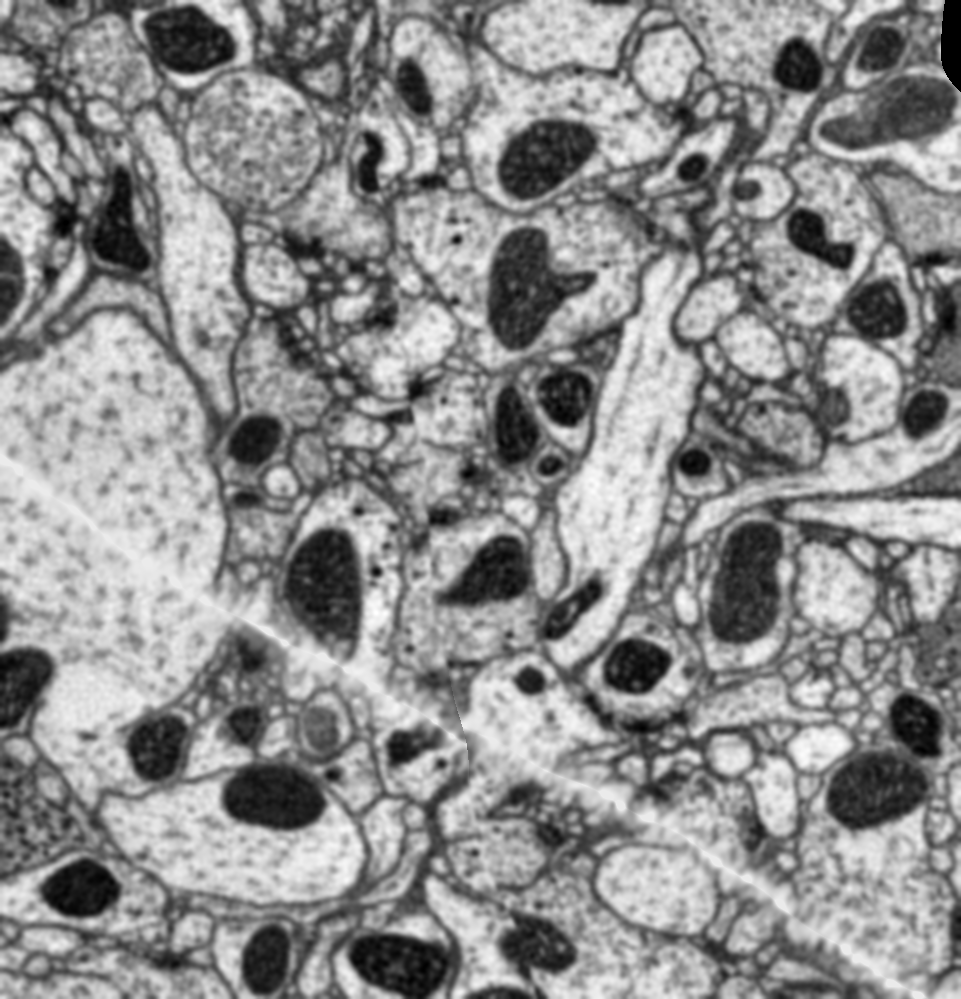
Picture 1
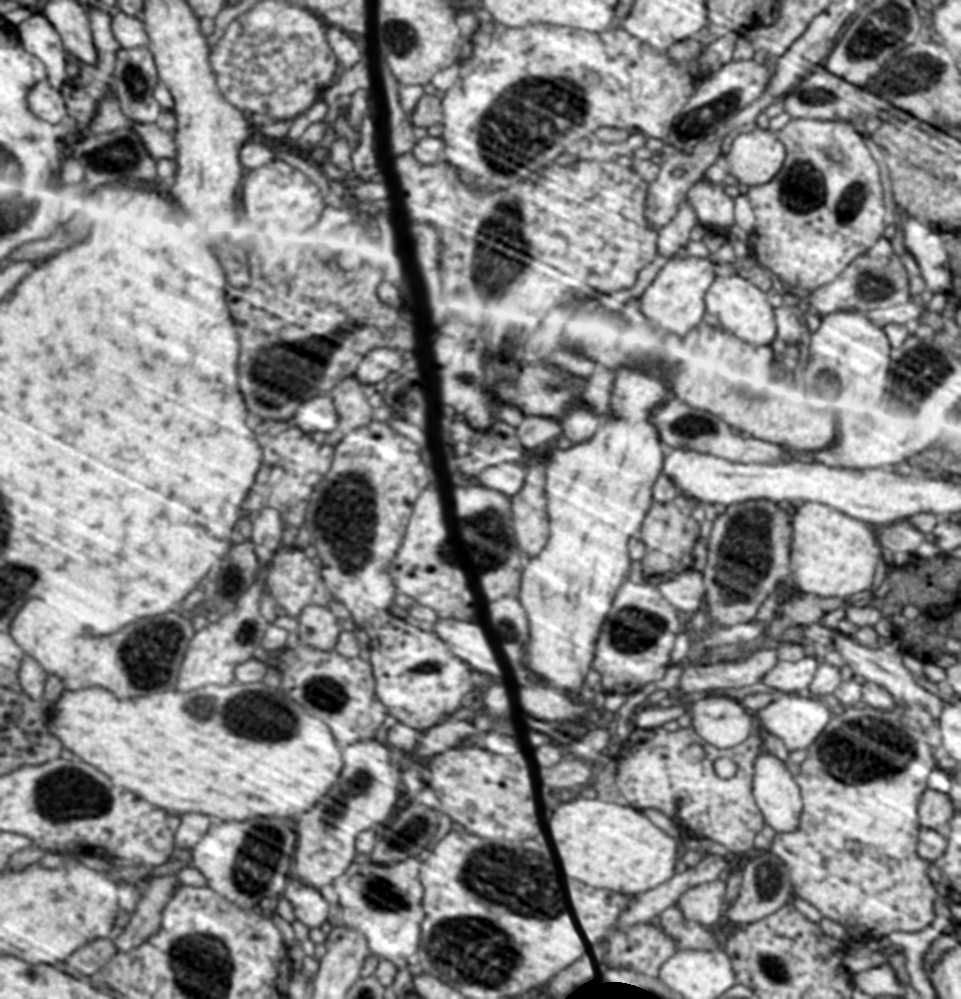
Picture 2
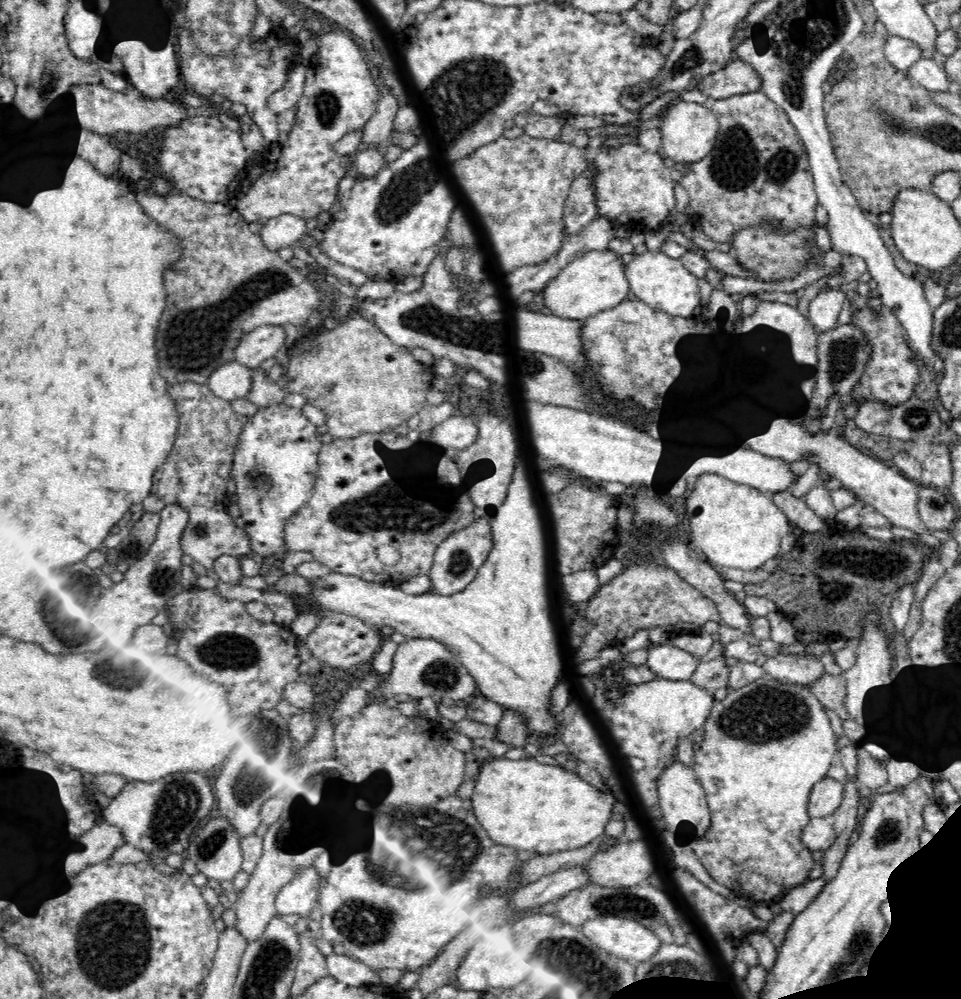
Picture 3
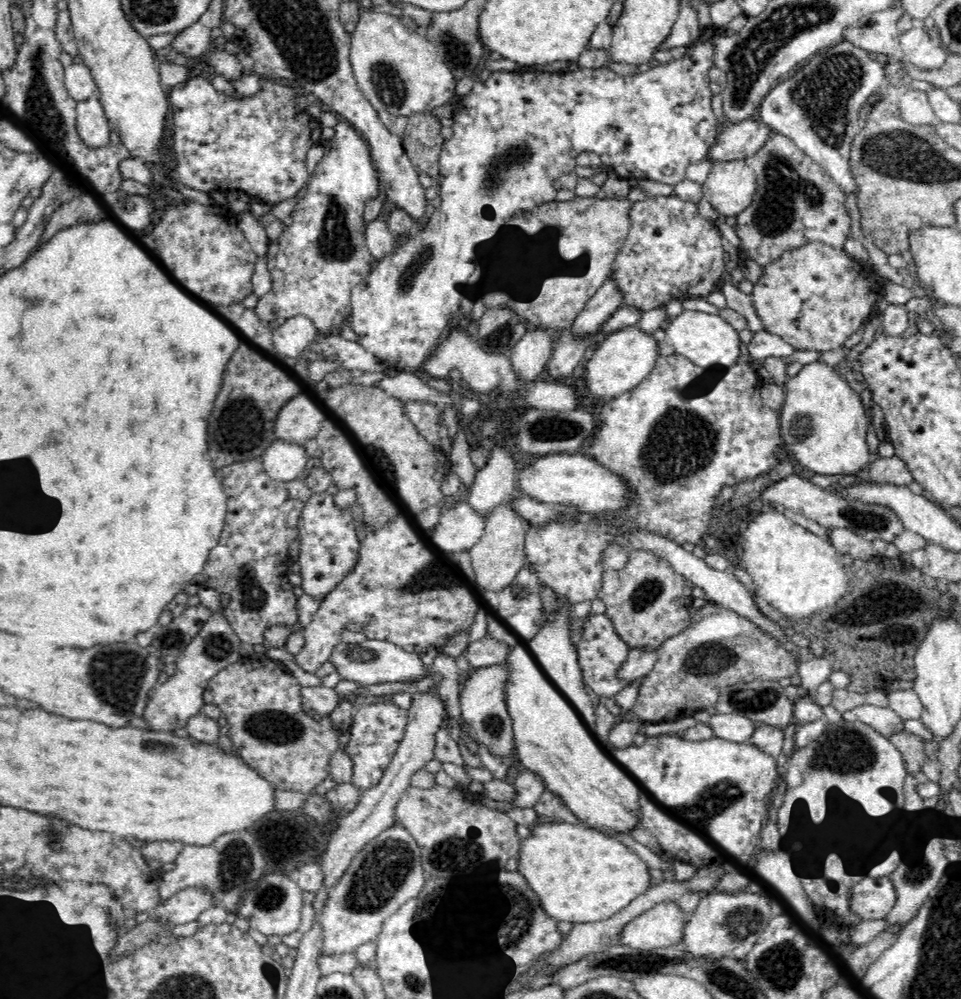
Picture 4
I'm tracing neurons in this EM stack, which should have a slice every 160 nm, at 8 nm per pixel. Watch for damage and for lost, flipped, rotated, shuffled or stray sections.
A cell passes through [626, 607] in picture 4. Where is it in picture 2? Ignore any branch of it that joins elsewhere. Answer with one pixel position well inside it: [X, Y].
[668, 528]

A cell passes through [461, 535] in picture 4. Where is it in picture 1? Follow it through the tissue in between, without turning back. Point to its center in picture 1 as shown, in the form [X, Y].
[525, 511]

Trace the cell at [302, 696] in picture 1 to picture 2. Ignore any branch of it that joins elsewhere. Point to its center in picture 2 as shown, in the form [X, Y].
[296, 584]

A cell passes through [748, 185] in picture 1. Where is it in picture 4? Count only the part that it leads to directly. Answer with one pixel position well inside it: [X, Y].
[731, 186]

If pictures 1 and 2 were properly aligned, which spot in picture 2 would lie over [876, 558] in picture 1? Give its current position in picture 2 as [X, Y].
[890, 536]

